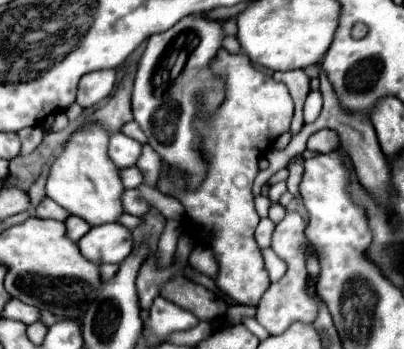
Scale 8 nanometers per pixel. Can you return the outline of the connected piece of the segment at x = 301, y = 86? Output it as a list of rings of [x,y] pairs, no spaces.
[[[288,70],[288,72],[274,72],[274,80],[288,86],[290,96],[294,100],[294,120],[290,126],[290,134],[298,134],[304,126],[302,122],[302,106],[310,92],[310,78],[304,74],[304,70]]]

